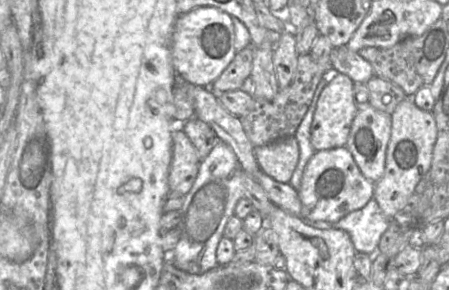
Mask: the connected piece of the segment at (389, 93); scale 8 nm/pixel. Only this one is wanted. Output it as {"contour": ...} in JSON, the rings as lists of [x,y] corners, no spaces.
{"contour":[[[374,75],[368,82],[368,103],[374,108],[392,114],[396,107],[407,97],[397,84]]]}

